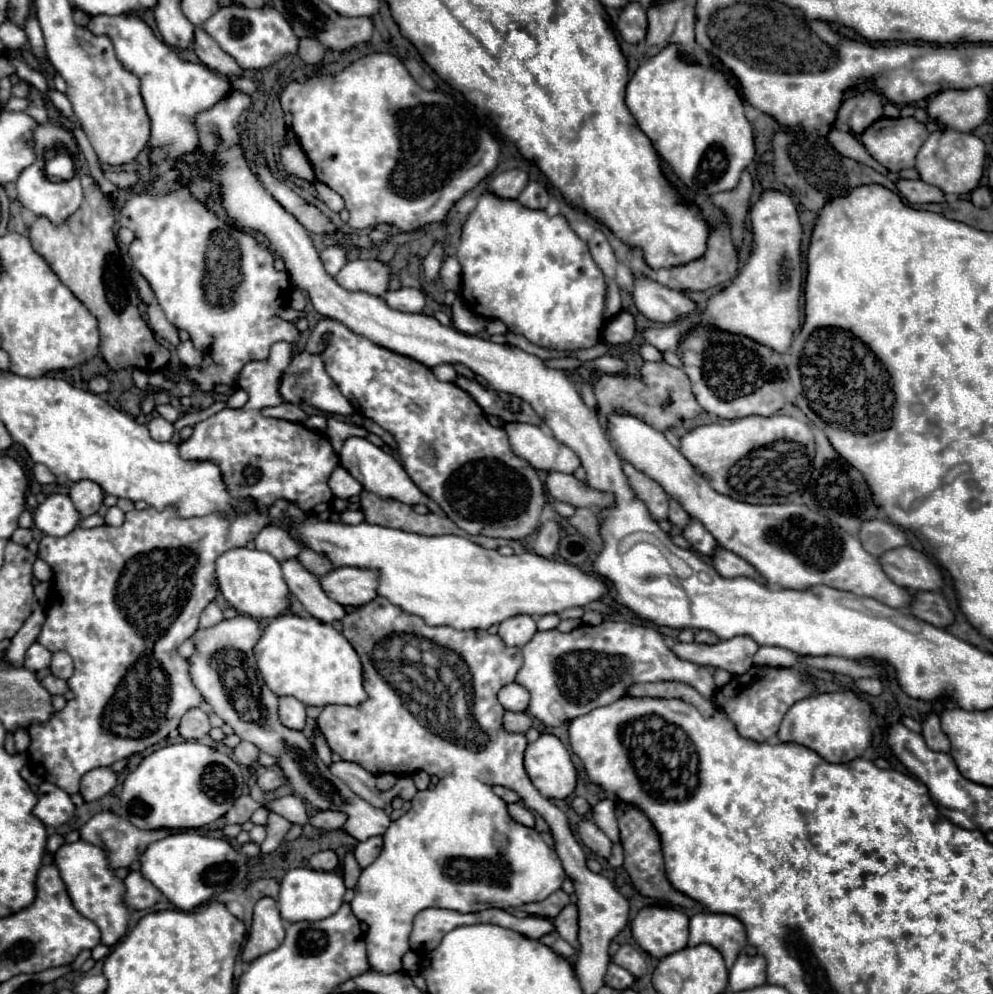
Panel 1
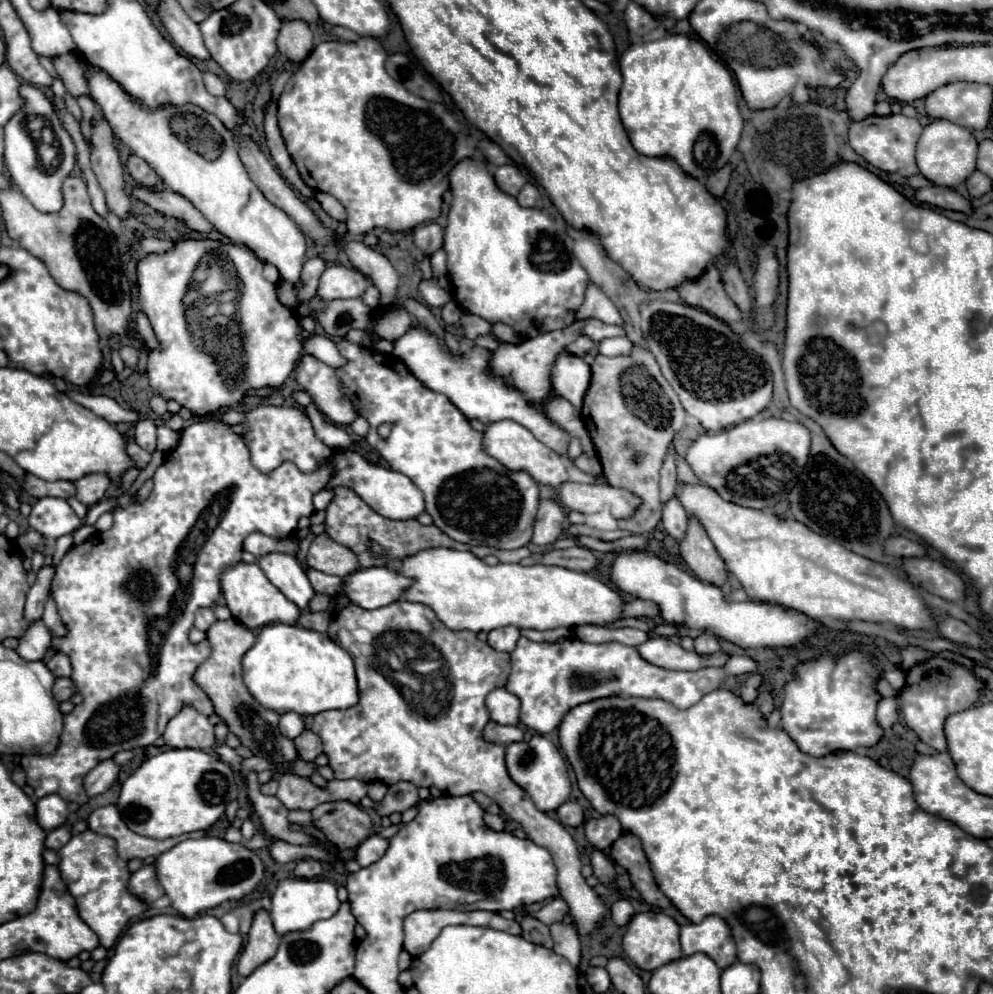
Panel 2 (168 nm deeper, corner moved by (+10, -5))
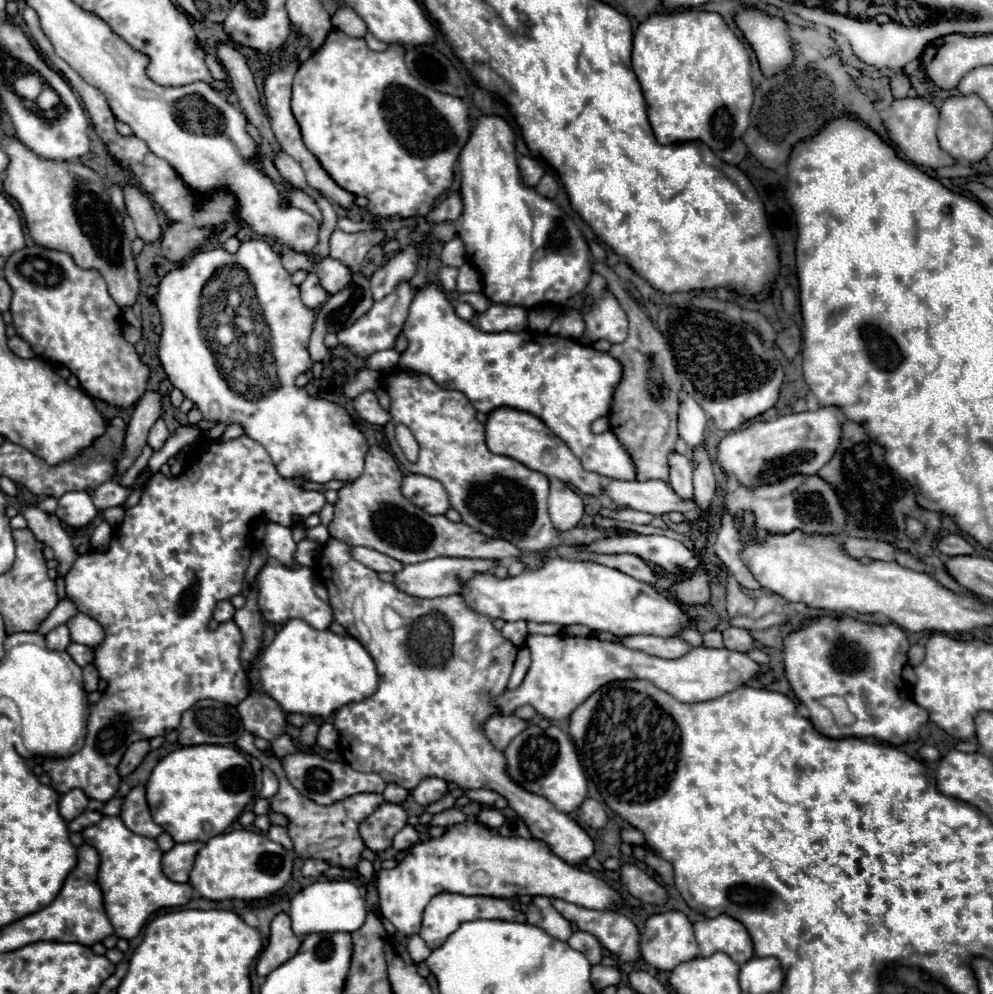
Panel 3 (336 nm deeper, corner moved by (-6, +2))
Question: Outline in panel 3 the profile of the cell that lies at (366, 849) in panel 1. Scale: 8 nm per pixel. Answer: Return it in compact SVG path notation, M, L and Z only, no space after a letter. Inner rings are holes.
M412 825L402 827L402 829L394 835L394 839L392 839L392 847L394 847L396 851L406 851L406 849L410 849L410 847L416 845L416 843L418 843L418 831L416 831Z

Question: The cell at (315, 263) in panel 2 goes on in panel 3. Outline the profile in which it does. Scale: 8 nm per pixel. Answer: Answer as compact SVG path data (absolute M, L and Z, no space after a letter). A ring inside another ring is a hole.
M308 273L306 281L300 285L300 295L302 295L304 305L312 309L318 309L328 299L328 293L320 285L320 279L316 273Z

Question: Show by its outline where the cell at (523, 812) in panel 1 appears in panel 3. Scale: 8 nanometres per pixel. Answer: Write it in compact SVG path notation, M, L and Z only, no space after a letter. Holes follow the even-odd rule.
M482 809L482 811L478 813L478 819L480 819L486 827L490 827L490 829L498 829L498 827L502 827L502 823L506 821L506 817L504 817L500 811L496 811L496 809Z

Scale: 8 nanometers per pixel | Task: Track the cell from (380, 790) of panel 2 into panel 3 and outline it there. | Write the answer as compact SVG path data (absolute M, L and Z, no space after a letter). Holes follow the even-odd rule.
M388 783L382 795L384 795L384 799L386 799L388 803L402 803L402 801L408 797L408 791L406 791L404 787L396 785L396 783Z

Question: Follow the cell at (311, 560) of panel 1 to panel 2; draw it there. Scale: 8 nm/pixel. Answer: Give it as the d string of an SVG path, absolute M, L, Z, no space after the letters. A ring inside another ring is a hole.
M320 534L310 544L308 566L320 572L344 578L354 570L358 570L358 558L346 546L334 542L326 534Z

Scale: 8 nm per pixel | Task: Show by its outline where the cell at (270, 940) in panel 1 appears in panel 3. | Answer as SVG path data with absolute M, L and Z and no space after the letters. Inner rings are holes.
M278 913L270 925L270 939L266 949L260 953L256 961L256 973L266 977L270 971L286 963L292 955L296 955L300 947L300 937L292 933L290 917L286 913Z

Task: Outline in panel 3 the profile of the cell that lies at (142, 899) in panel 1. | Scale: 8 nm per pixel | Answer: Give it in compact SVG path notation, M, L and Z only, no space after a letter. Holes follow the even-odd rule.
M178 843L162 857L162 871L170 881L176 883L188 883L188 873L194 865L196 851L202 847L202 843Z

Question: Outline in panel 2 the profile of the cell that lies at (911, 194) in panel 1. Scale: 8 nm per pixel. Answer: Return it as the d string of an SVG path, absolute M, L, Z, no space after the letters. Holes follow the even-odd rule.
M930 186L930 188L922 188L916 192L916 198L920 202L944 208L944 210L958 210L958 212L972 212L972 204L968 198L960 196L958 192L950 190L950 188L940 188L940 186Z

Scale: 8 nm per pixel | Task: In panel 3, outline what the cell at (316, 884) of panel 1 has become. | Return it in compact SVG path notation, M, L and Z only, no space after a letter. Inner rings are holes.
M346 879L316 881L316 883L300 889L290 901L292 931L298 937L304 937L308 933L336 933L336 931L352 933L362 927L366 913L368 913L366 901L360 897L358 887Z

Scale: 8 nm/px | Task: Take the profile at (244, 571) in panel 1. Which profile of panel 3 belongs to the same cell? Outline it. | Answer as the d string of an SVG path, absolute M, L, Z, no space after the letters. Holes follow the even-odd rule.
M264 565L262 571L258 573L254 581L254 589L258 593L258 607L262 617L268 623L282 625L288 619L304 619L310 623L314 629L328 629L332 621L332 609L328 603L316 597L312 589L312 569L310 567L300 567L300 569L288 569L282 565Z

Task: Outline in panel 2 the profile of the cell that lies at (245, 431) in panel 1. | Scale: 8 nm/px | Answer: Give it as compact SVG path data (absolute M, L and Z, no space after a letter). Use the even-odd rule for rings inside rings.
M214 418L184 428L178 448L166 458L168 460L164 460L154 474L150 496L138 504L136 494L132 494L126 508L114 510L114 524L108 532L98 534L100 540L92 538L72 548L56 568L52 598L68 634L54 638L52 646L72 660L70 678L84 700L64 716L60 746L54 754L24 756L20 762L36 798L60 794L66 802L86 804L90 798L84 790L84 776L96 764L112 758L120 750L154 744L154 740L164 734L168 720L184 706L192 706L206 716L214 714L212 700L192 680L196 668L210 656L208 640L200 644L188 640L196 610L200 606L212 606L218 600L220 576L224 568L240 562L242 542L248 534L262 532L272 538L290 536L298 528L298 520L314 512L312 496L332 480L328 466L314 474L304 474L292 462L284 462L270 474L258 472L242 436Z

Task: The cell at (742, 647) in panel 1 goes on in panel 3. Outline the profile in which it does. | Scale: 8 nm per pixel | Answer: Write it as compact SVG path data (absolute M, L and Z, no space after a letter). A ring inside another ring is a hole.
M634 635L626 637L622 643L630 649L640 649L648 655L656 655L662 659L678 659L692 649L680 637L658 637L658 635Z

